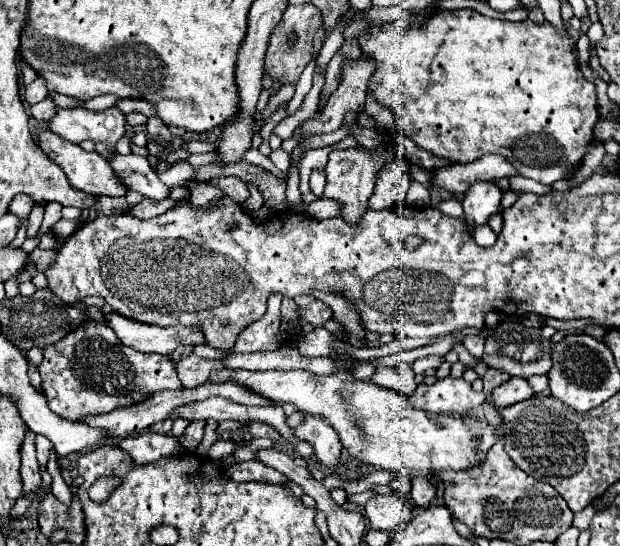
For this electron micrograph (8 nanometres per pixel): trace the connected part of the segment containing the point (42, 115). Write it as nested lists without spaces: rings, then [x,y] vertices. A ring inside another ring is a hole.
[[[45,97],[41,103],[37,103],[37,105],[31,107],[31,115],[33,115],[33,119],[35,119],[37,123],[49,121],[55,113],[57,113],[57,107],[55,107],[55,103],[53,103],[49,97]]]

